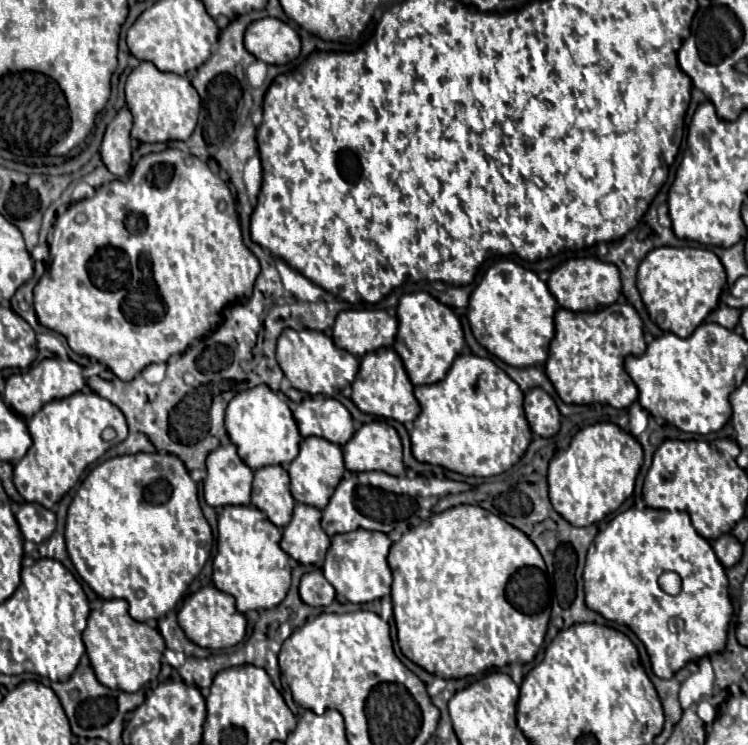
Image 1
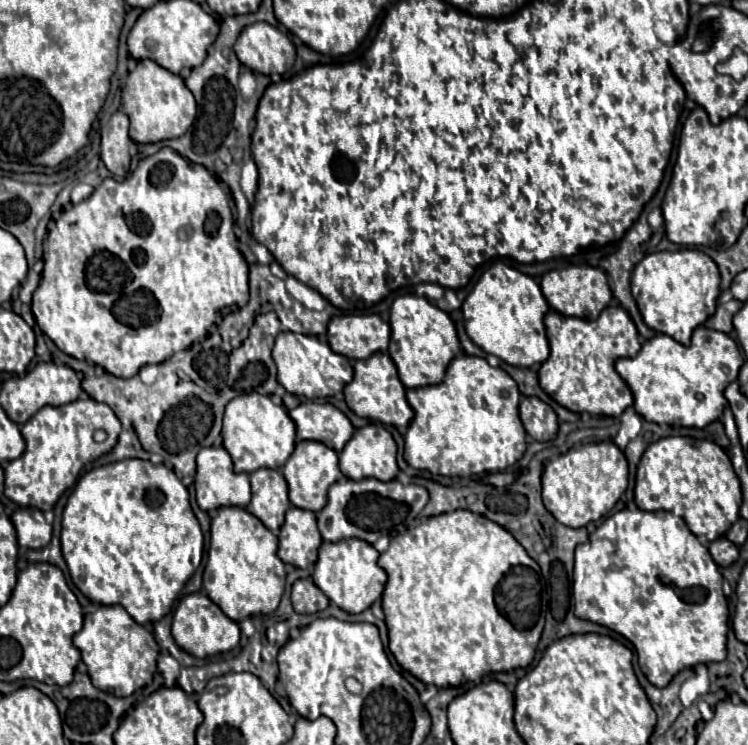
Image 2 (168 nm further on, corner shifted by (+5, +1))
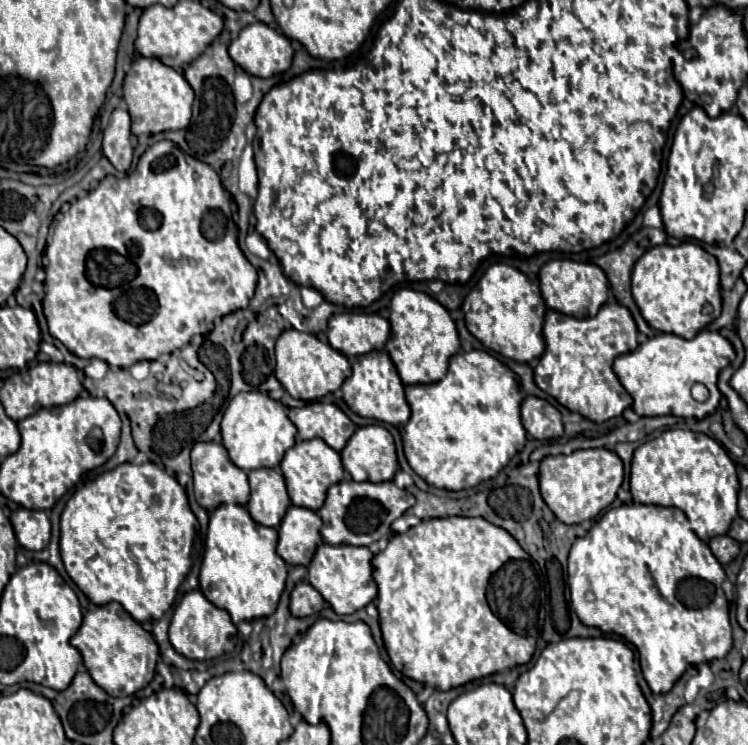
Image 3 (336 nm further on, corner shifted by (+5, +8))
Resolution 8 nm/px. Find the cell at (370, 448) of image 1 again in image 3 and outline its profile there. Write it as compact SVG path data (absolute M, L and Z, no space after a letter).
M379 424L357 428L341 450L341 460L353 480L393 480L399 466L393 436Z

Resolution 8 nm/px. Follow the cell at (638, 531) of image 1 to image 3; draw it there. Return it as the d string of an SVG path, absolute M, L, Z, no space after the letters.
M623 504L619 508L611 508L603 514L599 522L589 530L586 536L577 538L572 544L567 566L567 585L570 592L570 607L577 612L579 620L587 626L601 628L605 632L621 634L625 640L629 640L637 652L639 652L639 664L641 672L653 692L669 692L673 684L679 680L679 676L685 672L691 664L711 662L715 658L723 658L731 650L731 624L729 624L729 604L721 590L721 582L725 580L725 570L709 550L707 542L703 542L691 528L685 514L677 508L665 508L665 506L643 506L643 504Z

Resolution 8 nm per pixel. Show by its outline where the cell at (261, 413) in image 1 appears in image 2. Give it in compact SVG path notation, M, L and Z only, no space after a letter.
M259 393L239 395L227 405L221 435L233 459L233 469L241 473L253 473L263 467L281 469L295 447L295 423L289 419L289 413Z

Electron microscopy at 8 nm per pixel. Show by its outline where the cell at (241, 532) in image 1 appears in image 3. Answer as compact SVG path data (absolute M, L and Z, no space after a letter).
M221 504L213 510L205 540L199 588L209 602L227 610L235 624L275 612L287 578L287 564L277 556L275 546L277 530L257 524L247 508L239 504Z

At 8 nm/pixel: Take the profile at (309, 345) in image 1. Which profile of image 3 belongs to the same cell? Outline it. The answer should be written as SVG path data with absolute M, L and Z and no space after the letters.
M289 328L279 336L275 344L275 356L277 356L275 376L293 398L319 400L325 394L341 388L343 380L351 376L351 364L341 352L331 348L315 334L299 332L295 328Z

